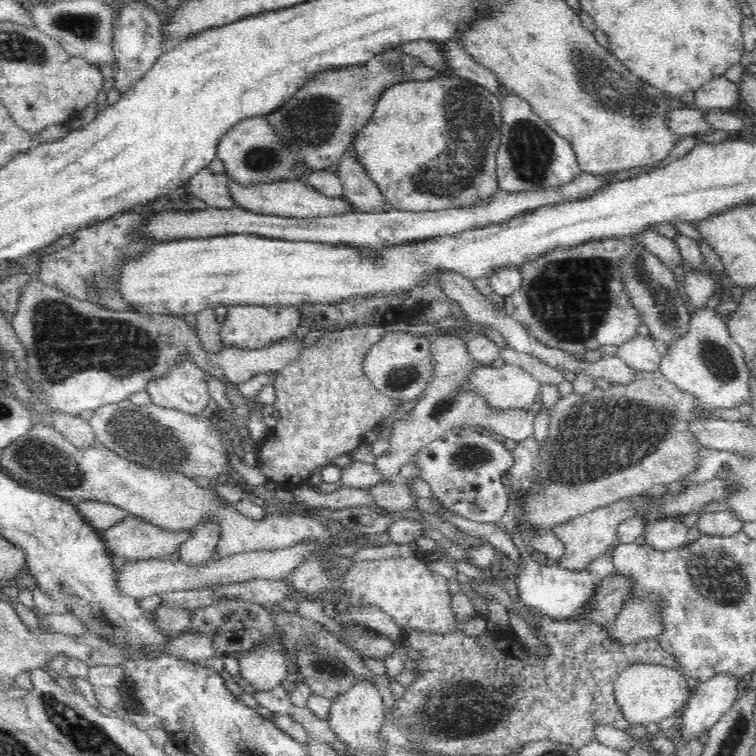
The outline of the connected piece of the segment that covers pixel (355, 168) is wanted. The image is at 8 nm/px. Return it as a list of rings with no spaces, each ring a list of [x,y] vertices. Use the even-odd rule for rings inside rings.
[[[353,143],[339,162],[336,172],[342,181],[343,196],[360,212],[386,212],[386,201],[380,188],[368,177],[368,171],[353,152]]]

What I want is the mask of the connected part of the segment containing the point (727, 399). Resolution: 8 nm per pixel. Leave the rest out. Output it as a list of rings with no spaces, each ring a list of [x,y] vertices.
[[[708,304],[690,314],[690,328],[688,332],[678,338],[676,342],[668,342],[667,354],[662,356],[661,374],[680,391],[694,395],[698,399],[698,405],[706,410],[724,410],[746,405],[751,401],[750,378],[751,373],[745,364],[743,350],[734,342],[728,330],[726,319],[720,317],[715,309]]]

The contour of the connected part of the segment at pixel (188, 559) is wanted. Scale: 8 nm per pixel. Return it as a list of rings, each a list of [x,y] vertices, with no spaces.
[[[210,519],[196,526],[191,537],[186,539],[179,548],[180,560],[186,564],[204,564],[212,560],[220,533],[219,525]]]

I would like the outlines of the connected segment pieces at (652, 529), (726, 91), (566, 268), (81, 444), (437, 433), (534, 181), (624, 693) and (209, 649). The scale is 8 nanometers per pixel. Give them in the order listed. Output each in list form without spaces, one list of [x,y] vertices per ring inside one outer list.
[[[664,519],[646,524],[642,535],[652,548],[666,552],[688,545],[688,530],[682,522]]]
[[[718,76],[695,90],[693,107],[705,113],[716,108],[727,110],[740,100],[739,87],[728,78]]]
[[[656,230],[634,234],[634,236],[590,240],[580,246],[570,246],[570,248],[556,248],[556,250],[550,250],[544,257],[522,264],[521,272],[524,279],[520,288],[512,296],[506,296],[504,309],[508,315],[514,317],[514,320],[524,325],[524,329],[534,339],[550,348],[582,356],[586,352],[599,350],[602,346],[622,346],[638,335],[638,326],[643,324],[638,309],[632,306],[632,301],[626,293],[626,287],[622,283],[622,269],[620,269],[622,258],[634,248],[634,244],[639,243],[648,252],[655,253],[666,268],[674,270],[678,266],[685,266],[676,241]]]
[[[50,412],[50,417],[52,417],[52,426],[76,449],[86,449],[97,444],[94,429],[90,427],[89,422],[83,420],[80,416]]]
[[[452,335],[436,337],[436,340],[432,340],[432,359],[435,363],[435,374],[430,385],[422,395],[419,395],[413,410],[404,414],[402,419],[395,423],[388,452],[380,455],[373,463],[383,478],[400,476],[400,468],[410,463],[412,456],[453,429],[479,428],[503,436],[510,445],[520,445],[533,438],[537,414],[532,412],[531,408],[507,409],[498,413],[472,391],[468,376],[478,365],[472,360],[467,343],[462,339]]]
[[[518,95],[500,96],[500,110],[502,111],[502,128],[500,128],[500,148],[496,156],[498,186],[508,192],[534,192],[546,188],[559,188],[576,180],[581,176],[581,169],[577,163],[577,156],[569,140],[556,134],[541,116],[538,116],[530,103]]]
[[[632,664],[620,672],[615,682],[615,697],[619,710],[630,726],[662,722],[664,718],[676,715],[686,706],[692,695],[692,688],[686,682],[688,676],[681,670],[661,664]]]
[[[186,632],[170,639],[166,643],[164,651],[176,659],[194,662],[218,656],[216,649],[212,646],[212,639],[207,634],[200,634],[199,632]]]

